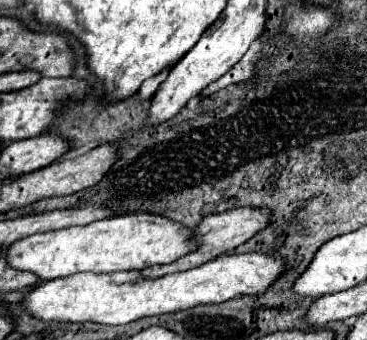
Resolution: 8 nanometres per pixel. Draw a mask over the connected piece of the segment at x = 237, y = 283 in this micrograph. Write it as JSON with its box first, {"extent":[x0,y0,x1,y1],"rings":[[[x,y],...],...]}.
{"extent":[23,252,285,324],"rings":[[[263,252],[219,256],[199,268],[167,274],[157,280],[143,278],[139,270],[127,272],[81,272],[67,278],[41,282],[23,302],[25,310],[39,320],[129,324],[147,316],[161,316],[191,310],[203,304],[221,304],[239,296],[261,296],[285,270],[281,256],[265,256]]]}

